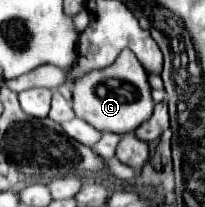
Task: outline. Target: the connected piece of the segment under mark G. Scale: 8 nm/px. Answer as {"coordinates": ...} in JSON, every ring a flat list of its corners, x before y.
{"coordinates":[[124,49,110,67,92,71,76,79,72,93,76,117,84,119,98,131,112,131,120,135,134,131,138,125,150,119,150,113,154,109,146,69,140,65,134,53,130,53,130,49]]}

